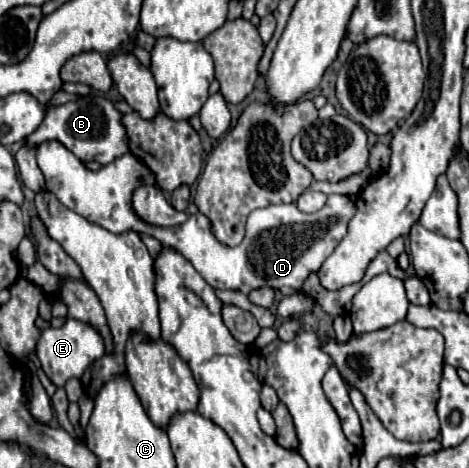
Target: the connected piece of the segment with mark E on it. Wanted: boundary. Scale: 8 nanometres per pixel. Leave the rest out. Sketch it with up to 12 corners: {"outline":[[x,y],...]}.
{"outline":[[88,322],[46,328],[36,354],[56,386],[106,352]]}

